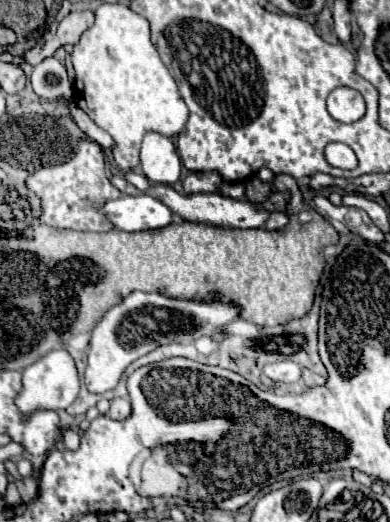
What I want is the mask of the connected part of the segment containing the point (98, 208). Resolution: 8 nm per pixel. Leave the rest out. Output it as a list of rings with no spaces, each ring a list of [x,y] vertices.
[[[80,140],[80,148],[74,158],[58,166],[44,166],[34,170],[26,186],[42,200],[40,222],[52,228],[70,228],[70,230],[90,230],[90,232],[108,232],[114,230],[114,224],[102,214],[102,206],[108,200],[120,198],[122,192],[112,186],[106,176],[106,162],[100,144],[92,140]]]

